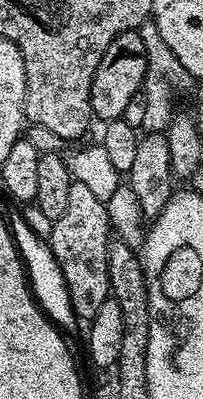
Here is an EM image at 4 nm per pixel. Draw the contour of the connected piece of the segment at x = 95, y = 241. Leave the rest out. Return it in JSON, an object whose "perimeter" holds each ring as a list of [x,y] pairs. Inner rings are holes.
{"perimeter":[[[73,180],[66,211],[62,211],[58,220],[51,222],[50,229],[52,229],[50,246],[54,259],[57,260],[58,267],[65,276],[73,311],[81,322],[90,322],[94,319],[94,315],[98,315],[98,307],[102,307],[102,303],[110,300],[108,292],[110,228],[105,202],[100,201],[84,183]]]}

